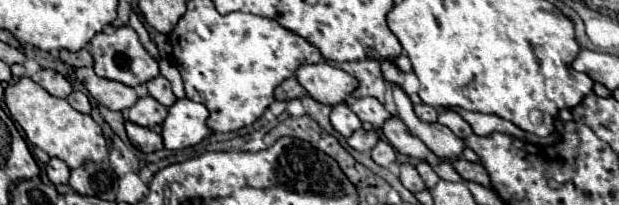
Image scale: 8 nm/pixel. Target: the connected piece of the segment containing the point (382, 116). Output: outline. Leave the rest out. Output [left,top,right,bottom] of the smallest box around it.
[349,97,389,129]

